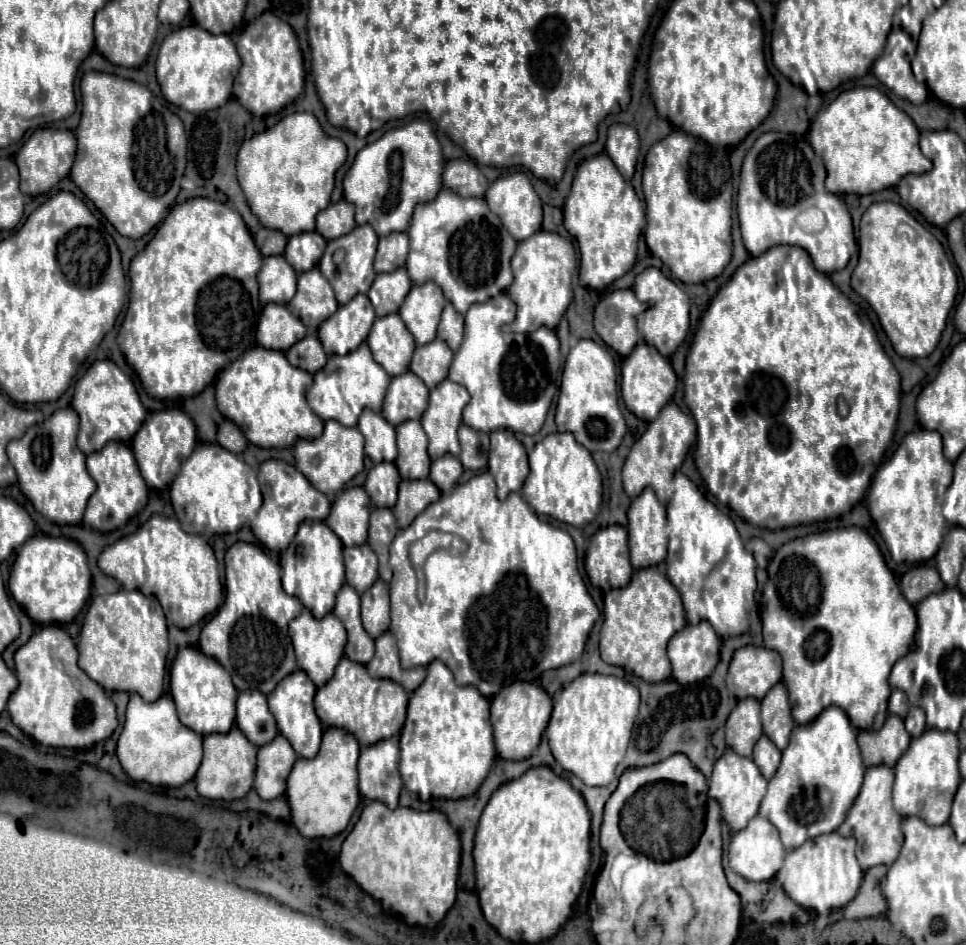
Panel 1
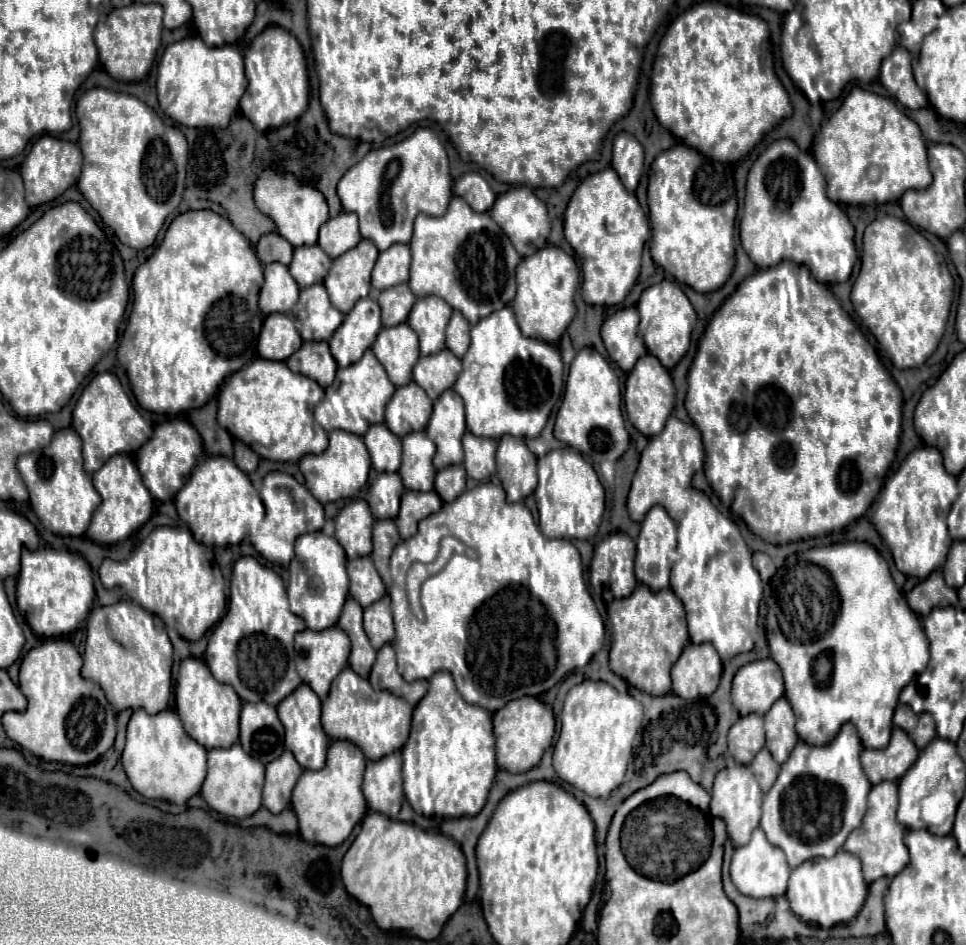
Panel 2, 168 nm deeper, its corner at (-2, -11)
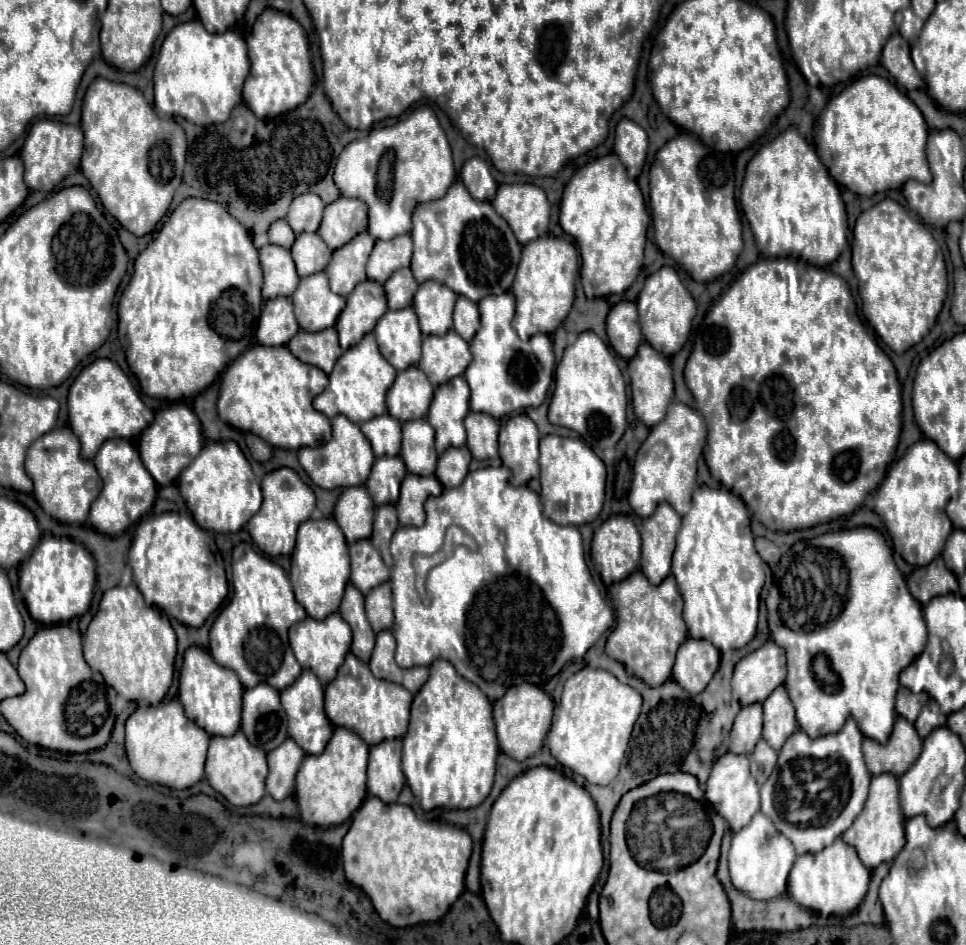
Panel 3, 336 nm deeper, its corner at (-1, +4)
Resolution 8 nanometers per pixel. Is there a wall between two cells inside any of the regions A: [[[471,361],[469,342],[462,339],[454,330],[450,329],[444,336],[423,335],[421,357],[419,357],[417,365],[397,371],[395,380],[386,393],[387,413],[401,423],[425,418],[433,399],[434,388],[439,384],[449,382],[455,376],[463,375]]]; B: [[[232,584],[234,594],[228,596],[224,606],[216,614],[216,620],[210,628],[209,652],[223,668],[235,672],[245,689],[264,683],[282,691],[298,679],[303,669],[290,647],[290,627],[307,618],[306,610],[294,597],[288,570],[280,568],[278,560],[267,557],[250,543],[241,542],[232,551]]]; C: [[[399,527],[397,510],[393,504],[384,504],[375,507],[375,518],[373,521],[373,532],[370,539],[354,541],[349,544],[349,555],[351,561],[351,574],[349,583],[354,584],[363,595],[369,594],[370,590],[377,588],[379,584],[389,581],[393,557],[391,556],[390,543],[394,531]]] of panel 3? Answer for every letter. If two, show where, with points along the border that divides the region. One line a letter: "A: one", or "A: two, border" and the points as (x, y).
A: two, border (416, 366), (425, 374), (434, 387)
B: one
C: two, border (370, 539), (381, 560), (389, 568)

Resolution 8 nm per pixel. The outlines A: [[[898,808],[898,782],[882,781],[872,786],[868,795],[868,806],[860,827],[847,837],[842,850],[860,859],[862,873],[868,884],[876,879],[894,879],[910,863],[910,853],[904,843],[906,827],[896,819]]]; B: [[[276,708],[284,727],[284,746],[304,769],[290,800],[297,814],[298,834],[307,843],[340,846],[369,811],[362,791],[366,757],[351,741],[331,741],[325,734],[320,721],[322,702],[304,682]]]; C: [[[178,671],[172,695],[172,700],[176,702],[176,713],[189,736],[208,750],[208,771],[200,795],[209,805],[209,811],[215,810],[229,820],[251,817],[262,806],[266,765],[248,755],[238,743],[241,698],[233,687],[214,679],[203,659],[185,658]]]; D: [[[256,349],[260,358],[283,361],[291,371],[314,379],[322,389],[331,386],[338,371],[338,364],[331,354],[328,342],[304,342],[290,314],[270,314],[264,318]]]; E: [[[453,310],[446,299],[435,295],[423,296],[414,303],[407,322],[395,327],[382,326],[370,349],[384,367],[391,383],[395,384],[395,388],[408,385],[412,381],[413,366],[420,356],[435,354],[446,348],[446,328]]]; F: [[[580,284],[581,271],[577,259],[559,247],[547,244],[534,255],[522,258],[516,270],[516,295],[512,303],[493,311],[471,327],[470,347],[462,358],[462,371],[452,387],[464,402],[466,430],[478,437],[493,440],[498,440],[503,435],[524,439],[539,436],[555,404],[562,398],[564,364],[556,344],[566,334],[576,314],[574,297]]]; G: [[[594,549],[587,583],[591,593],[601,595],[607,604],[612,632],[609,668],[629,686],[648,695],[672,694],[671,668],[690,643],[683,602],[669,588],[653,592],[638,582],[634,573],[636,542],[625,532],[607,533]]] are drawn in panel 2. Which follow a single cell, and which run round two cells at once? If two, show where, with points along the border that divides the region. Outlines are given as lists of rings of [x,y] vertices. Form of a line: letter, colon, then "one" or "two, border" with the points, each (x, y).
A: one
B: two, border (331, 741), (327, 747), (323, 766), (317, 769), (304, 770)
C: two, border (237, 743), (234, 742), (228, 747), (215, 747), (208, 750)
D: two, border (304, 342), (293, 354), (283, 361)
E: two, border (406, 322), (417, 336), (420, 355)
F: two, border (510, 305), (519, 330), (523, 335), (555, 345)
G: two, border (638, 582), (629, 594), (615, 598), (607, 605)

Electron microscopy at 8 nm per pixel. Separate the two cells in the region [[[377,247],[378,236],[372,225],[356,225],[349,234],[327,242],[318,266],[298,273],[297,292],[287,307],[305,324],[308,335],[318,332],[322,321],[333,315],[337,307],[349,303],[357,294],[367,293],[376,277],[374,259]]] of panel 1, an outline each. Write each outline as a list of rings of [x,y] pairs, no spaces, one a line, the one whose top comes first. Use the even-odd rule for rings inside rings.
[[[356,225],[356,228],[329,240],[326,244],[323,257],[319,260],[318,268],[334,290],[334,296],[340,305],[349,303],[357,294],[367,293],[374,282],[376,272],[374,259],[377,253],[378,236],[372,225]]]
[[[318,266],[311,268],[309,271],[298,273],[297,292],[287,307],[293,315],[300,318],[302,324],[305,324],[308,335],[318,332],[319,325],[322,324],[322,321],[325,321],[326,318],[333,315],[339,306],[340,304],[337,303],[335,299],[331,284],[329,284],[329,281],[321,274]]]

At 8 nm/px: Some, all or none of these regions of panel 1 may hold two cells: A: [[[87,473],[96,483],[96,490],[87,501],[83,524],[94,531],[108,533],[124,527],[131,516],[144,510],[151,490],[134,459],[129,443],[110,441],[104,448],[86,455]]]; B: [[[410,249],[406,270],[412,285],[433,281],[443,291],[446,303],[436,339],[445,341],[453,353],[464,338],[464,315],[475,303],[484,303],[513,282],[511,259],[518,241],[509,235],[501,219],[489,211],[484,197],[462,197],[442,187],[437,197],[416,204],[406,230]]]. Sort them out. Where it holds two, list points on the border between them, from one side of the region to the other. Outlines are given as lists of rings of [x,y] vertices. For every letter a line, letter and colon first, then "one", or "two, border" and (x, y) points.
A: one
B: two, border (446, 301), (455, 308), (463, 315)

